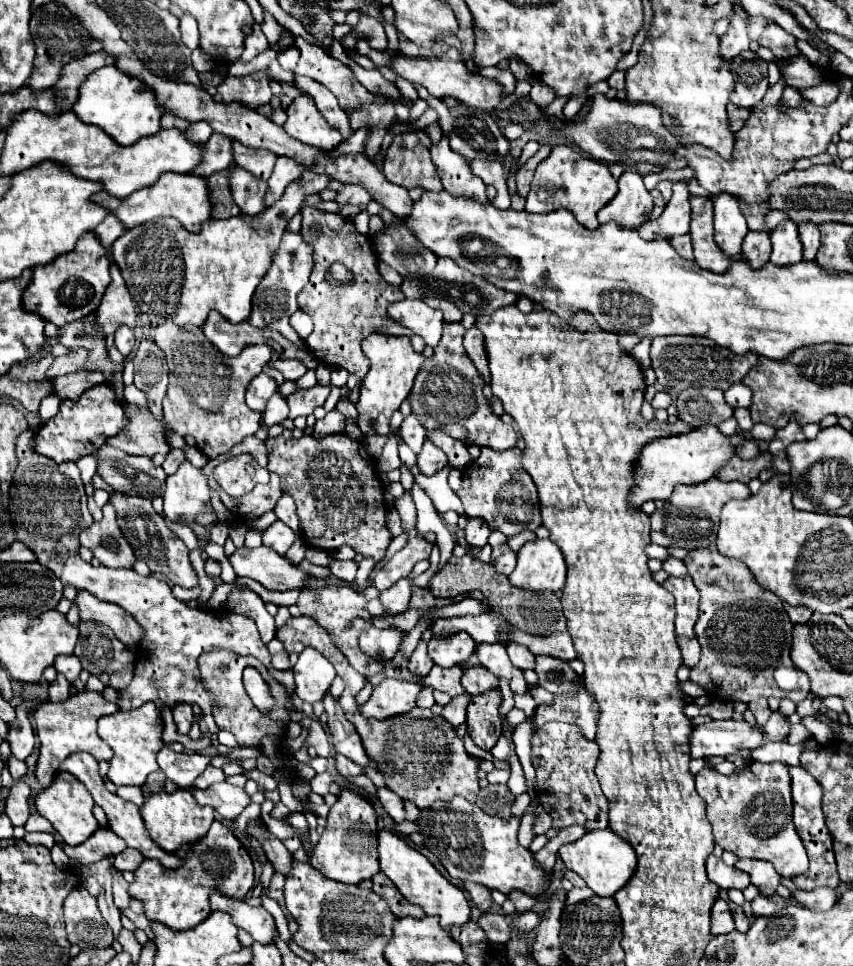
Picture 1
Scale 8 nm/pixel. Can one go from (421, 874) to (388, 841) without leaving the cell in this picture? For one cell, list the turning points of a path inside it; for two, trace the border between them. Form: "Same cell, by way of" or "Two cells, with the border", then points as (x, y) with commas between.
Same cell, by way of (420, 877)

